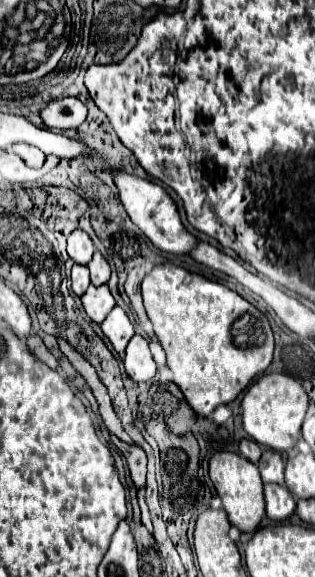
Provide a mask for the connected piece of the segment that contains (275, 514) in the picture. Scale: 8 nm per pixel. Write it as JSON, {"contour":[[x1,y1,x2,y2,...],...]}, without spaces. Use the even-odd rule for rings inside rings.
{"contour":[[265,484,265,504,271,520,285,520,295,512,295,498,281,484]]}

